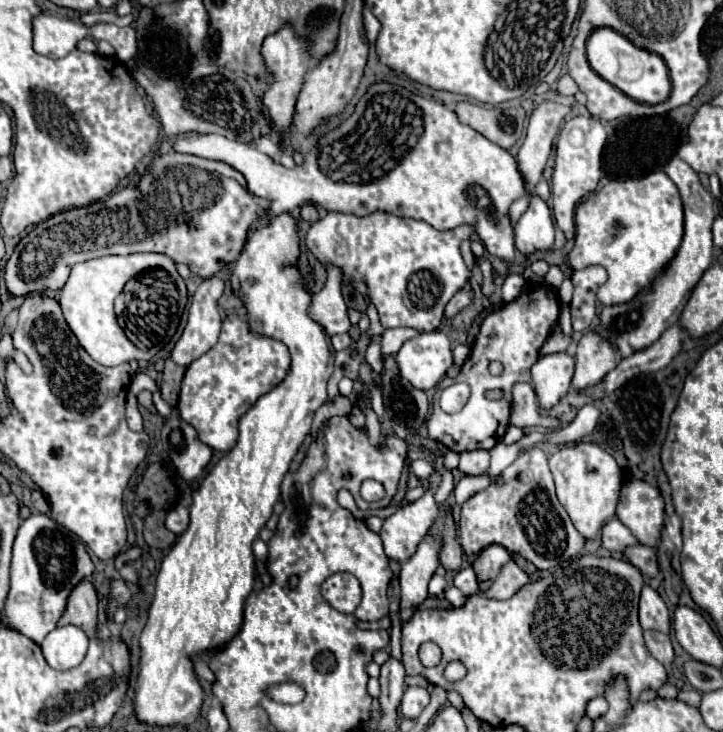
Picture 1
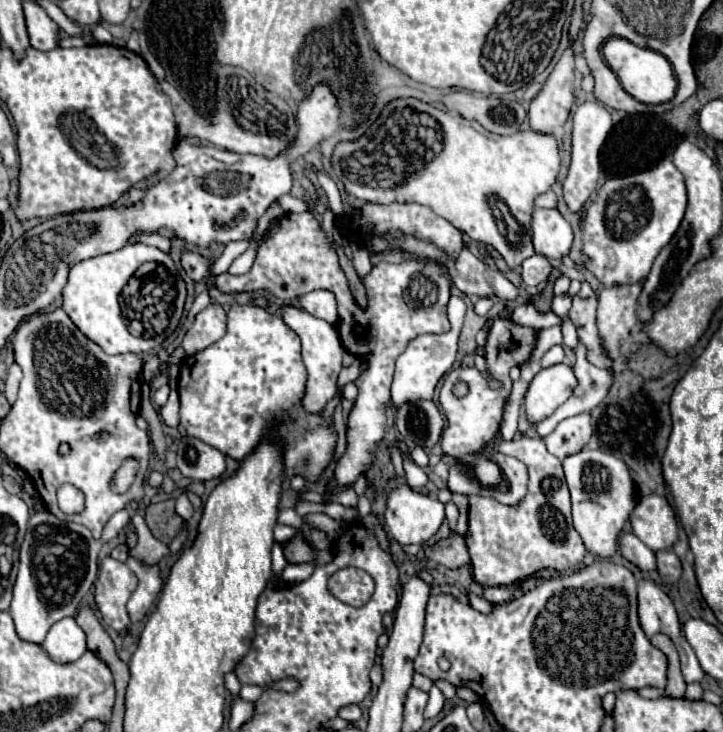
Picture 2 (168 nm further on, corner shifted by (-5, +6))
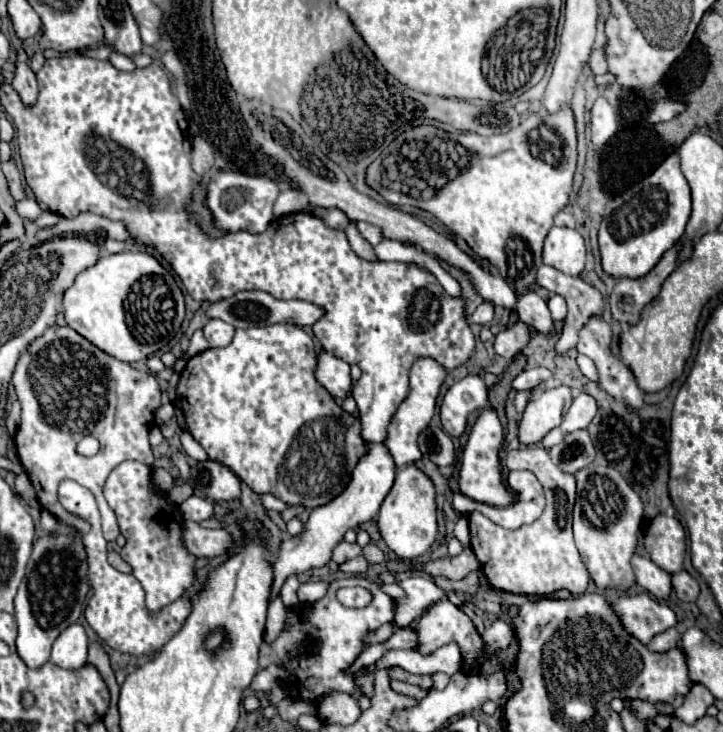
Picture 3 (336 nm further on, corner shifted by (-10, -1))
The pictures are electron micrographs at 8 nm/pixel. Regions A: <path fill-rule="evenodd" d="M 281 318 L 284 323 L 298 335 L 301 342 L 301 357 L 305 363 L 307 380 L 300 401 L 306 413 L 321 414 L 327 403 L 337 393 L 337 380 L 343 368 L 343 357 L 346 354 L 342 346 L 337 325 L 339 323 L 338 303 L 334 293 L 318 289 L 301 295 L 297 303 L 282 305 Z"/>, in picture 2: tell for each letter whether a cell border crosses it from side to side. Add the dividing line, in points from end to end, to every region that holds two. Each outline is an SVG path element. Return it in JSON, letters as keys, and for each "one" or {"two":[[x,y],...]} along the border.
{"A":{"two":[[297,302],[301,308],[336,327]]}}

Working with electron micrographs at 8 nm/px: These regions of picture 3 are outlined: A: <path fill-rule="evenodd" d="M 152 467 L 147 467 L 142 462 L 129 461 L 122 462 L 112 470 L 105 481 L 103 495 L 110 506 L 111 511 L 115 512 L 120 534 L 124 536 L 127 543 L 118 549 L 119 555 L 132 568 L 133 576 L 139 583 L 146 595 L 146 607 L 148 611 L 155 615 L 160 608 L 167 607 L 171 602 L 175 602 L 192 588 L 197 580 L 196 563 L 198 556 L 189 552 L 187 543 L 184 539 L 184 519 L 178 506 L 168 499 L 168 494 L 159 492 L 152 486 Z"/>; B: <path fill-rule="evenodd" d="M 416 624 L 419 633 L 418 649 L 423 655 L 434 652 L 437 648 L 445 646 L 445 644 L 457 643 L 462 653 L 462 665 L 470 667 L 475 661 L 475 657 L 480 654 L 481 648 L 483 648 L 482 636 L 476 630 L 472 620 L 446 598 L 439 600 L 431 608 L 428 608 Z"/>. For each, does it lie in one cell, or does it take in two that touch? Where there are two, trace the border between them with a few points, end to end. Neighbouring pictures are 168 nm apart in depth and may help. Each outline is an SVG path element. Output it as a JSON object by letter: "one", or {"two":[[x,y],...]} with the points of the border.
{"A":"one","B":"one"}

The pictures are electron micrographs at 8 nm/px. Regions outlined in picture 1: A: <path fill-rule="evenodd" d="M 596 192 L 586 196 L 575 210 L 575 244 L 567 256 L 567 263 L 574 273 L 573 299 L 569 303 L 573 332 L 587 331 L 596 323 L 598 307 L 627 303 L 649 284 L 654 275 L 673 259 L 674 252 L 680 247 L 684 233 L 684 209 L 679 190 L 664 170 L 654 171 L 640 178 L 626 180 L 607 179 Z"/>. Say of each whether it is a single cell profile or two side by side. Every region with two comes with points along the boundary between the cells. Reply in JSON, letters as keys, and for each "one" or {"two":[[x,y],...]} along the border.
{"A":{"two":[[574,270],[590,265],[599,265],[604,269],[605,281],[595,292],[597,303]]}}

